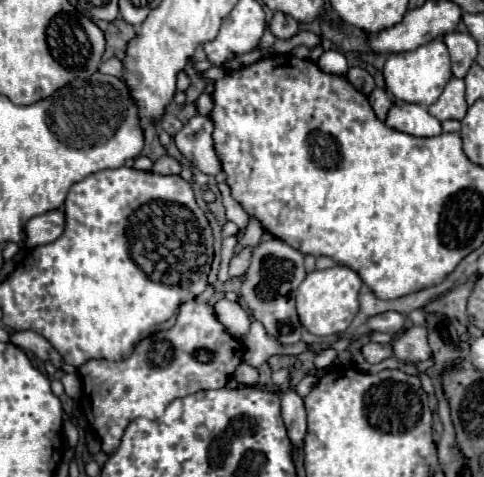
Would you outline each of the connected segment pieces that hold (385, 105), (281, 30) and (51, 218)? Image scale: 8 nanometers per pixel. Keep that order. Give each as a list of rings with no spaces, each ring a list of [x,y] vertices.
[[[376,88],[376,90],[370,94],[368,100],[370,100],[370,106],[374,108],[374,114],[378,116],[378,120],[384,120],[386,114],[388,114],[388,110],[390,110],[390,106],[392,106],[392,98],[390,98],[384,90]]]
[[[276,12],[270,22],[270,32],[280,40],[290,40],[292,36],[298,34],[298,22],[282,12]]]
[[[52,210],[40,216],[34,216],[24,224],[24,240],[22,244],[32,250],[42,244],[54,242],[64,232],[64,212]]]

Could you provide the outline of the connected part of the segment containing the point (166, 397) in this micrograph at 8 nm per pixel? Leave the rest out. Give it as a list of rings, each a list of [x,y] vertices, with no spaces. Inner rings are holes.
[[[188,300],[170,330],[140,340],[134,352],[120,362],[90,360],[78,368],[82,378],[82,408],[102,438],[102,450],[112,454],[126,426],[136,418],[158,420],[174,398],[208,388],[224,388],[242,362],[244,344],[216,318],[210,302]]]

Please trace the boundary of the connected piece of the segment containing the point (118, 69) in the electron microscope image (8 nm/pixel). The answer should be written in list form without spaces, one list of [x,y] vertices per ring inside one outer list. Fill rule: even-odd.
[[[110,58],[110,60],[102,62],[100,70],[102,70],[104,74],[112,74],[112,76],[118,76],[118,78],[120,78],[122,72],[124,72],[124,68],[122,68],[122,60],[120,60],[120,58]]]

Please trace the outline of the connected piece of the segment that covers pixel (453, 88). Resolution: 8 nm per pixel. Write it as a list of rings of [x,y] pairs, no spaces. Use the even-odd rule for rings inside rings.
[[[452,78],[446,84],[442,96],[432,106],[428,106],[428,112],[440,122],[442,120],[462,120],[466,110],[468,106],[464,100],[464,80],[460,78]]]

